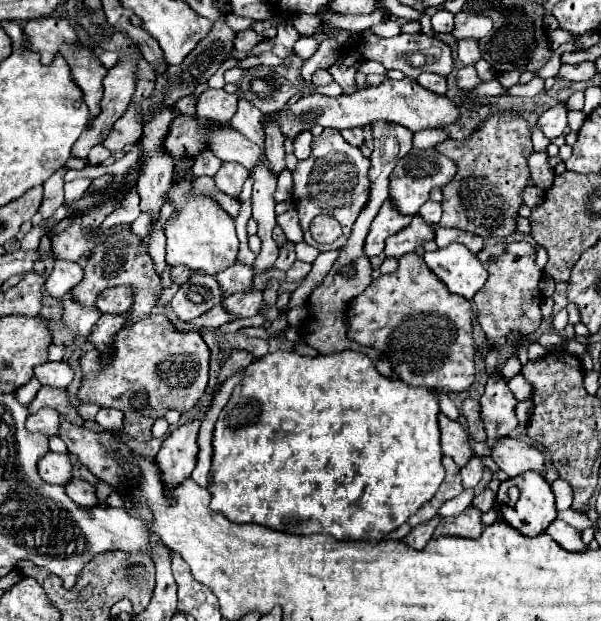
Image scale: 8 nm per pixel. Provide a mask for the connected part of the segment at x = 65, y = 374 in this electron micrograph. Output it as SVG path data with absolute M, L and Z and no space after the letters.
M46 361L34 369L34 375L48 387L68 387L74 379L74 371L66 361Z

